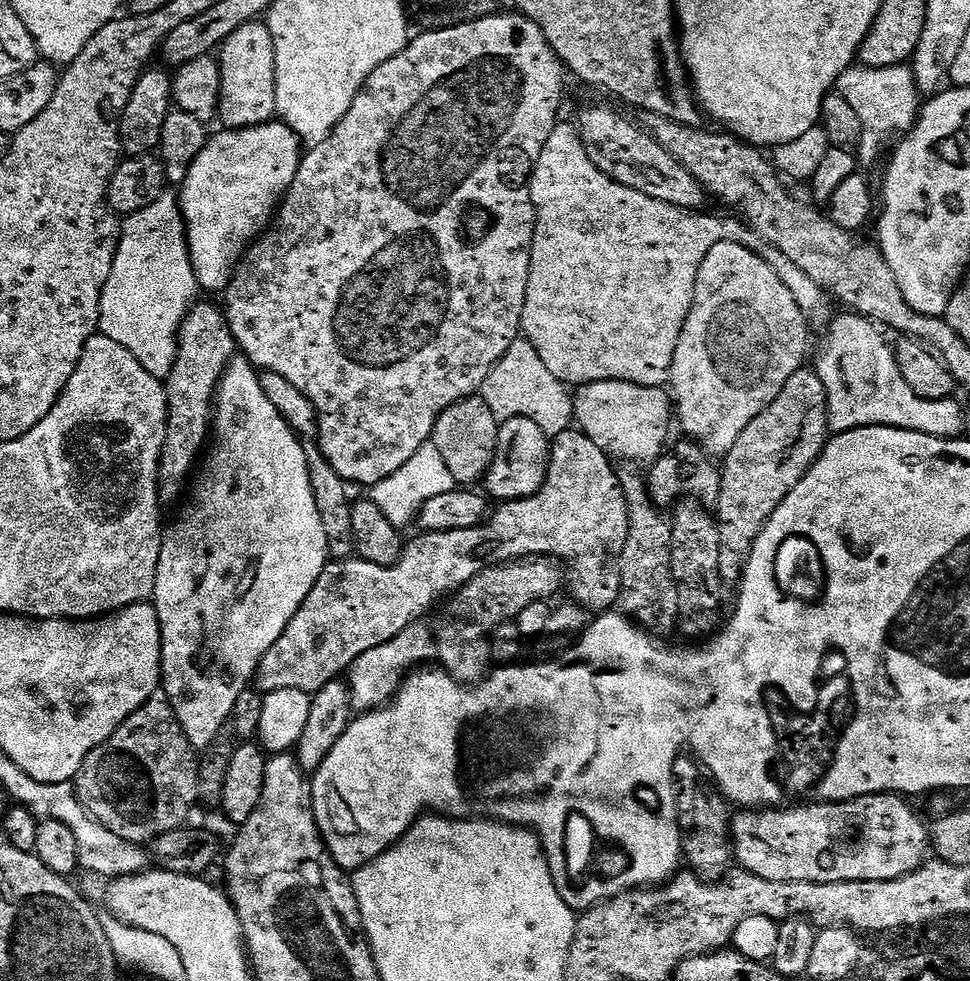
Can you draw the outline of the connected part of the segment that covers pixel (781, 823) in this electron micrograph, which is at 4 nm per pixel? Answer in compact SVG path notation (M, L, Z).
M878 792L875 796L859 796L856 800L843 800L837 804L831 802L800 802L795 806L777 806L763 810L740 810L737 816L731 817L731 841L734 845L734 856L739 867L745 872L758 874L758 878L766 878L770 882L854 882L855 880L889 880L902 878L902 874L910 874L924 863L930 852L930 832L920 821L920 816L908 804L909 801L900 794Z

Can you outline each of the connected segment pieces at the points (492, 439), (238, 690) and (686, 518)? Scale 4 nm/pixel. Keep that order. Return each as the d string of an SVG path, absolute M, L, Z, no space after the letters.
M481 395L467 396L449 406L438 418L432 431L431 443L438 449L447 468L460 486L476 483L488 471L495 456L500 422L490 411Z
M247 358L232 359L219 386L216 387L214 443L211 448L203 457L202 463L195 473L194 483L191 485L190 495L187 497L188 505L181 510L180 517L169 528L167 525L166 531L163 533L160 542L158 570L156 571L156 585L151 598L151 603L156 606L160 623L162 692L172 703L172 709L186 738L197 750L208 748L210 742L214 742L218 730L225 728L231 721L234 702L238 702L238 694L242 694L242 690L246 690L253 683L256 668L262 662L266 650L270 650L270 646L274 646L274 642L278 642L282 630L286 630L290 618L294 618L294 614L302 606L306 594L310 594L310 590L318 582L322 570L330 562L326 530L322 530L322 518L318 514L318 506L314 502L314 490L310 482L308 463L304 453L305 445L302 443L301 437L297 436L282 418L282 414L278 414L278 410L274 410L270 398L266 398L266 394L262 394L260 372Z
M684 498L671 509L670 570L678 590L680 620L688 636L708 638L721 623L720 603L724 600L726 585L718 570L718 526L716 517L707 508L691 498Z

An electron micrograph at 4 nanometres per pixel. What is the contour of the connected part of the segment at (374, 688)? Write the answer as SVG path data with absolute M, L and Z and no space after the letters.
M417 622L406 626L402 634L390 638L390 642L382 642L382 646L374 646L374 650L366 650L362 658L354 661L347 673L346 683L352 691L352 706L357 713L383 708L400 691L400 685L409 670L433 659L434 632L426 625L427 623Z

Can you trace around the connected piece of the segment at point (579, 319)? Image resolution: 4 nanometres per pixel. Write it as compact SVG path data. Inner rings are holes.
M564 122L557 123L550 138L546 138L546 146L542 150L535 168L532 169L530 187L532 189L532 205L536 211L536 233L532 239L530 282L526 286L526 306L522 310L520 331L523 339L528 340L529 344L537 350L543 365L564 385L579 386L603 380L621 380L622 382L634 382L638 386L646 386L647 388L664 388L672 379L674 350L678 350L678 338L682 334L682 326L686 322L686 318L690 314L690 306L694 302L698 270L702 266L706 254L710 254L710 250L714 250L714 246L719 244L741 244L749 248L751 252L757 252L772 267L774 274L778 274L778 278L782 278L786 290L790 290L790 294L794 294L794 302L798 302L804 319L812 323L815 329L816 327L821 327L822 330L827 329L834 319L834 311L832 312L831 306L828 305L830 297L824 289L818 286L818 282L813 282L795 262L790 262L790 258L786 258L786 254L782 254L782 250L778 250L773 244L766 242L753 228L749 228L743 219L732 214L727 214L728 216L700 216L704 214L696 210L670 206L670 202L658 202L658 198L646 198L646 194L638 194L638 190L630 190L630 186L614 182L606 174L602 174L602 170L598 170L598 166L594 166L594 162L590 162L590 154L586 154L586 146L581 142L580 133L573 125L571 128Z

